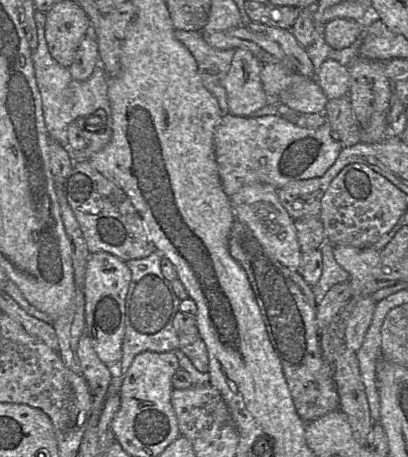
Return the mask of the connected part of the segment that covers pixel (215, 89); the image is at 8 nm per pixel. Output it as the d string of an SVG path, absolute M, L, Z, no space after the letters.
M175 30L174 34L191 52L202 84L216 98L222 113L229 113L223 80L230 69L235 49L211 47L204 40L201 31Z

